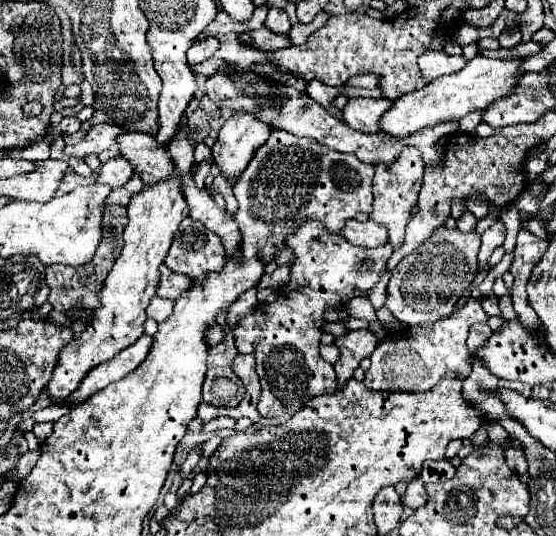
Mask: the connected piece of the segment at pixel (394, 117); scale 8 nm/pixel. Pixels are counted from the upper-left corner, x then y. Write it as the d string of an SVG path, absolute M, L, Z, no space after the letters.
M474 57L466 67L458 73L450 73L444 77L434 79L430 85L400 95L394 105L380 117L378 129L380 133L386 133L394 139L404 139L406 135L412 135L424 127L434 127L446 121L458 121L470 111L484 111L494 99L500 99L502 95L508 95L518 85L520 75L518 67L522 61L500 61L500 59L488 59L488 57Z

